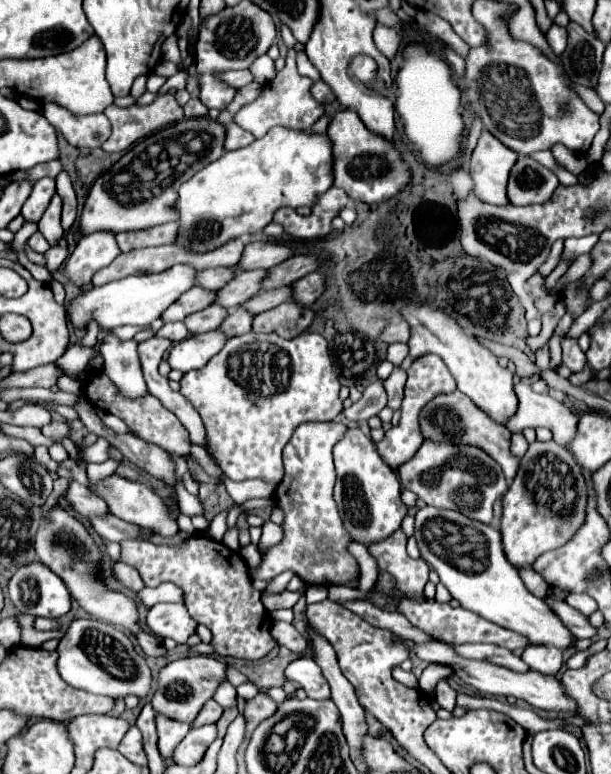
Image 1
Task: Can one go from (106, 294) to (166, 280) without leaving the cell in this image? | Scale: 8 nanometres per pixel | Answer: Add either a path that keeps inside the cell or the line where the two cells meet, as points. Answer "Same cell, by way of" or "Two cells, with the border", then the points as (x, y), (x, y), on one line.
Same cell, by way of (138, 293)

